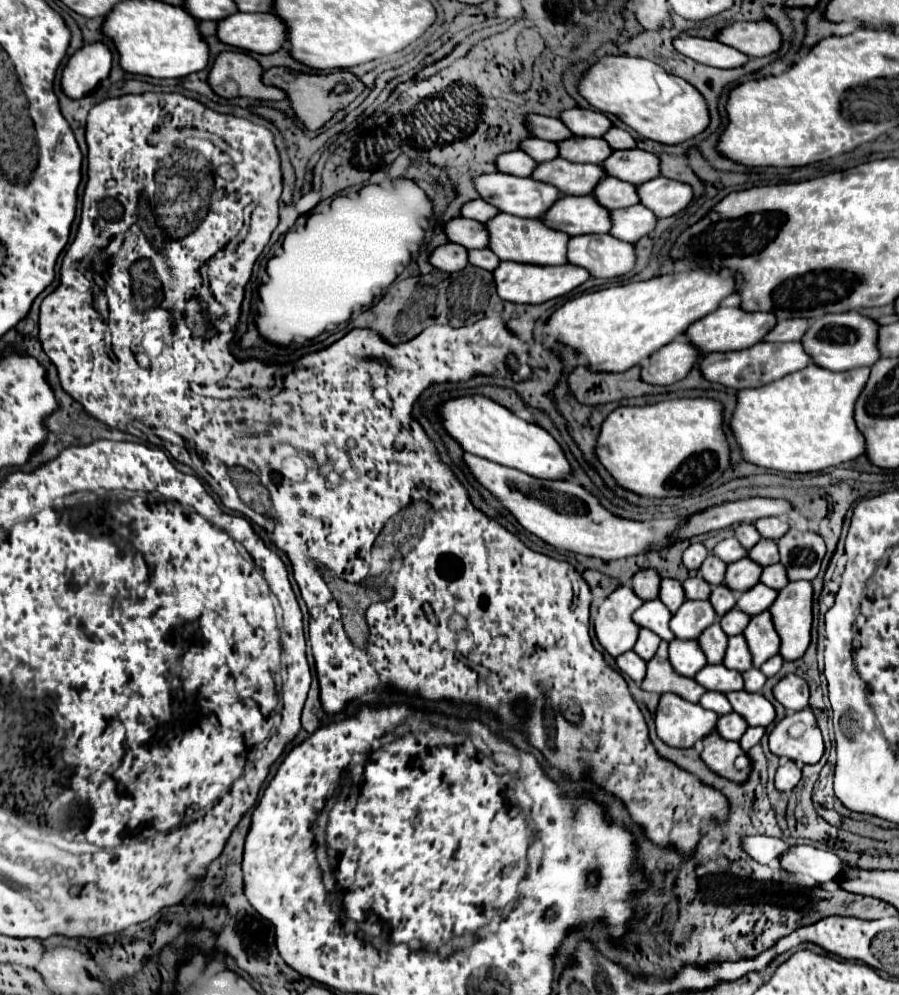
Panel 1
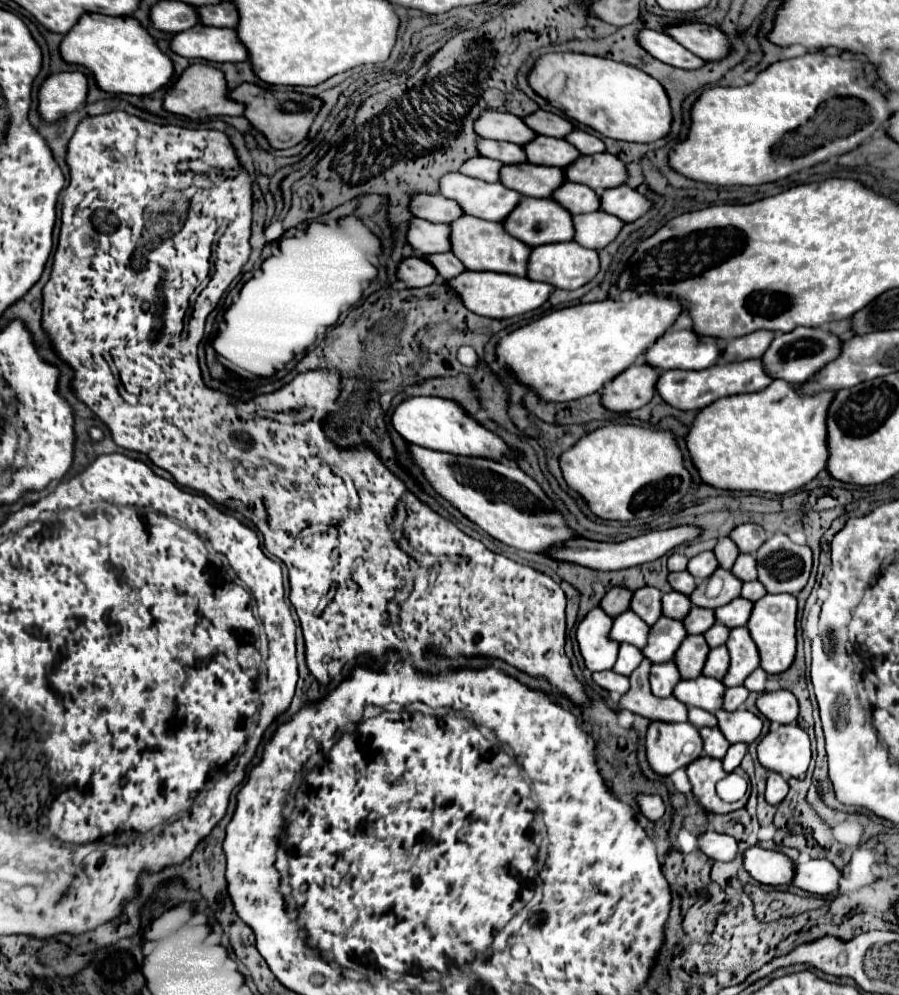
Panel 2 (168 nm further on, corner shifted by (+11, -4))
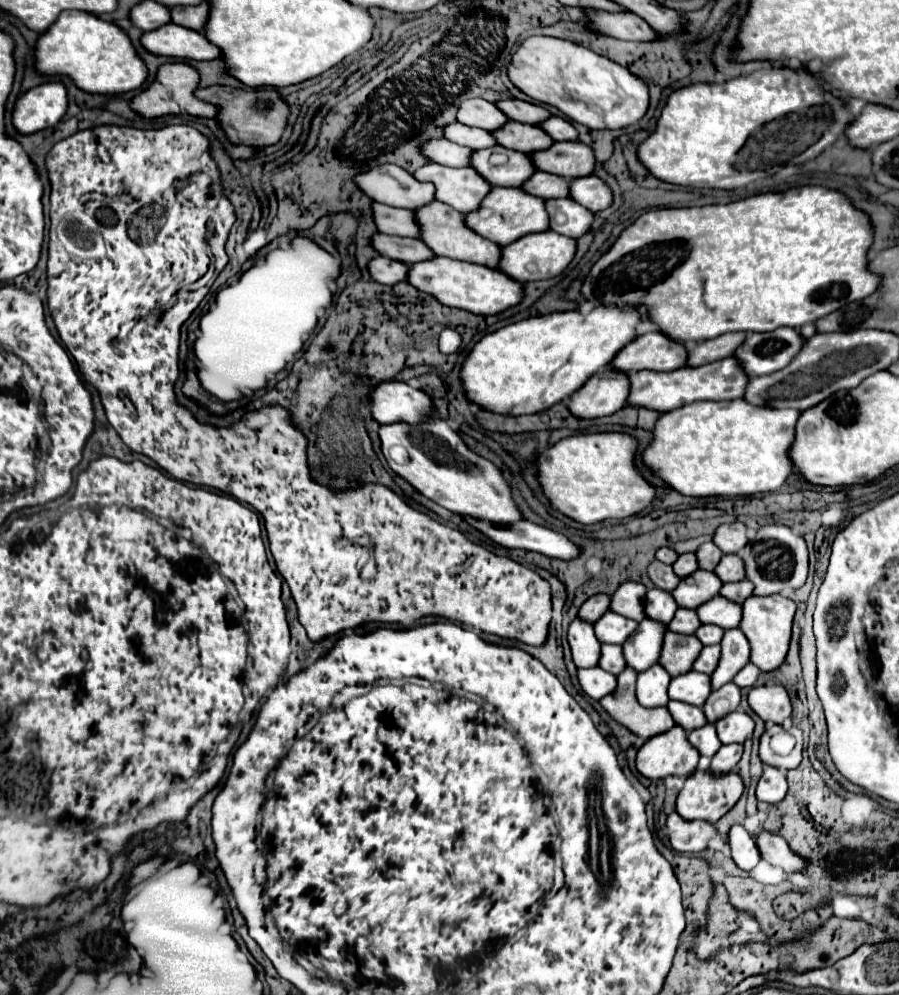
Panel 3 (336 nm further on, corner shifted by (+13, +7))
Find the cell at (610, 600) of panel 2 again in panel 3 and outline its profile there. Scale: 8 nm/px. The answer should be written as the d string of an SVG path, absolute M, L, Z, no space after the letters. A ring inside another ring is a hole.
M597 593L593 597L589 597L581 609L579 609L579 617L585 619L585 621L591 621L595 623L601 615L605 615L609 611L609 601L611 601L611 595L607 593Z

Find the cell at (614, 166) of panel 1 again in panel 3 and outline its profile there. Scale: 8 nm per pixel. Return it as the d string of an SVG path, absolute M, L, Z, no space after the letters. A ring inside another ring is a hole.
M563 141L545 151L533 153L533 163L537 163L537 169L541 171L549 171L573 181L593 175L595 151L581 141Z

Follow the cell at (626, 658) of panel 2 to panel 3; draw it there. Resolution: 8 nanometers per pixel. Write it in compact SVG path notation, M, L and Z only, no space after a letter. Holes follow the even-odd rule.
M603 645L601 647L601 659L599 659L599 667L603 667L605 671L619 675L625 669L625 657L623 657L623 647L621 645Z

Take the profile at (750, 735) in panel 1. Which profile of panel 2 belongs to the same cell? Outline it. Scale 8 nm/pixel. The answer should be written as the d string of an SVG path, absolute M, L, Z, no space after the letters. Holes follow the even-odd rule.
M735 744L735 746L729 746L725 758L721 760L721 762L723 762L723 770L725 770L727 774L733 772L733 770L741 764L741 760L743 760L745 754L747 754L747 744Z

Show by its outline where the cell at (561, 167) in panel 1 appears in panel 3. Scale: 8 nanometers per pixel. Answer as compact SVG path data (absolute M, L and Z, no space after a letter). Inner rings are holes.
M501 145L475 151L473 167L481 171L489 183L501 187L521 187L537 171L531 155Z

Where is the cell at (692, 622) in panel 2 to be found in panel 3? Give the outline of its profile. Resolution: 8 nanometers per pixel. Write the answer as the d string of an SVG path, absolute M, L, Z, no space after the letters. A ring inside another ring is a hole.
M679 607L677 615L673 617L673 621L669 623L669 629L675 633L685 633L691 635L699 629L701 621L697 619L697 611L695 609L687 609L687 607Z

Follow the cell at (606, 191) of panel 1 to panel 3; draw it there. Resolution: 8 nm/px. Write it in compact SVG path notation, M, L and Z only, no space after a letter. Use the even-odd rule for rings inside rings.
M537 171L537 175L533 175L533 179L529 179L529 183L523 183L525 191L529 191L531 195L537 195L537 197L543 197L543 199L569 197L569 187L571 187L569 179L565 179L561 175L545 173L545 171Z

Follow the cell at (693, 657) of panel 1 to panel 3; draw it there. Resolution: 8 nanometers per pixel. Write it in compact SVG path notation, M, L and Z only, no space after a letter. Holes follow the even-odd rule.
M655 663L647 671L639 673L639 679L637 679L637 699L645 707L667 705L667 701L669 701L669 695L667 695L669 681L671 681L671 677L665 671L665 667Z

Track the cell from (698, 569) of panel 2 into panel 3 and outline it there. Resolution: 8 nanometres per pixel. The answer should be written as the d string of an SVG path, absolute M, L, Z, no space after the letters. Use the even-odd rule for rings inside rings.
M683 553L683 555L673 563L673 569L675 569L675 571L677 571L677 575L681 575L681 577L691 575L693 571L697 571L697 569L699 569L697 555L695 555L695 553Z

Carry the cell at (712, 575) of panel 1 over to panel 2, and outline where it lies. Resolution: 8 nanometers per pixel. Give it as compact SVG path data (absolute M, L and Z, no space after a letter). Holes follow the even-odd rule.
M683 570L683 572L671 572L667 576L667 582L671 584L671 588L675 592L681 592L681 594L691 594L695 590L695 578L687 570Z

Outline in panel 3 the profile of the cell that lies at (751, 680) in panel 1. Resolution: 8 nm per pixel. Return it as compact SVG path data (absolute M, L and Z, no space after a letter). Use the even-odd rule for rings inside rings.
M727 683L709 695L709 699L703 705L703 711L709 719L709 723L715 723L717 719L721 719L721 715L727 715L737 709L739 699L741 699L739 691L741 689L735 683Z

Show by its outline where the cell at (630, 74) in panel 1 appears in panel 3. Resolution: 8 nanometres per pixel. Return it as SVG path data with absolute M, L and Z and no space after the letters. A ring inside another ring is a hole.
M557 37L525 39L509 63L509 77L531 99L553 105L567 119L591 129L629 127L641 121L649 109L649 85L645 79L583 45Z

